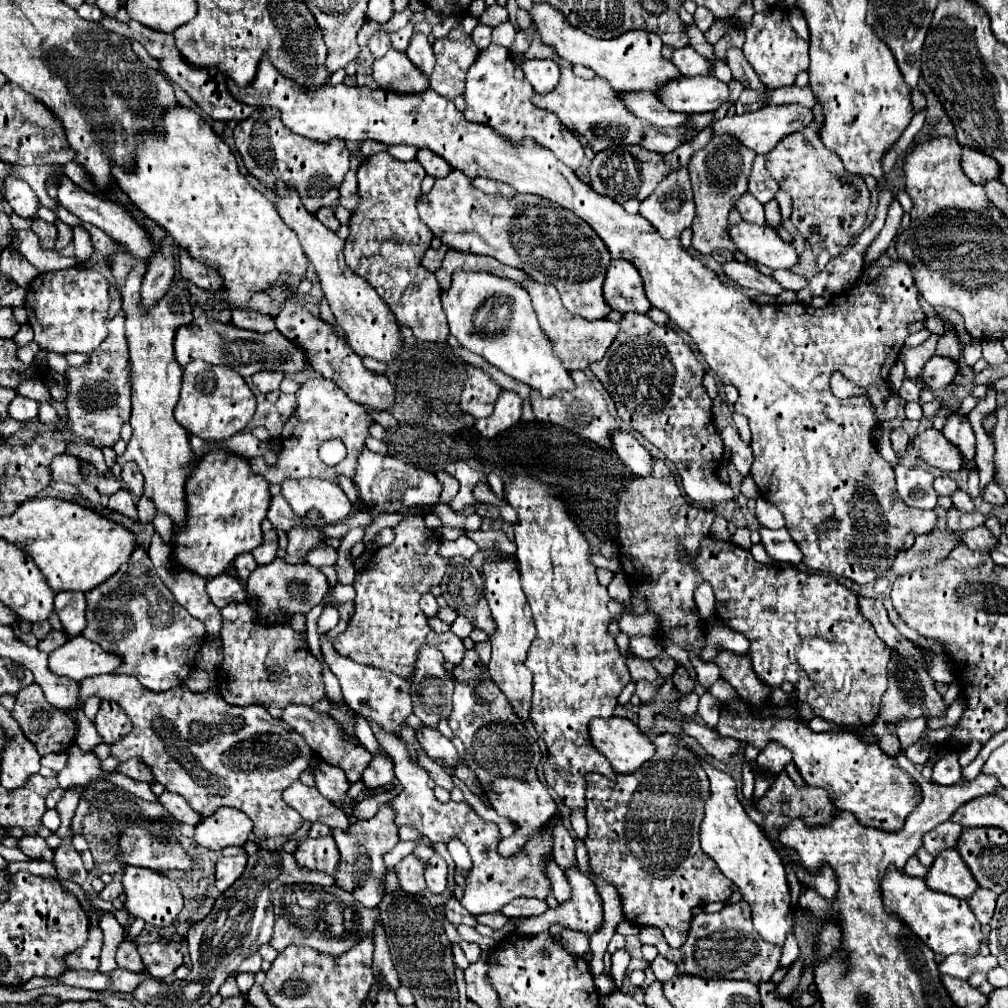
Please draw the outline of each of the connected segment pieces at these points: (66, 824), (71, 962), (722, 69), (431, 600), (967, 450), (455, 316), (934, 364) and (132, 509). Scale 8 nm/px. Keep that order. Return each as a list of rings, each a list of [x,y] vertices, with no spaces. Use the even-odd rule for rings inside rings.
[[[66,791],[66,793],[62,795],[62,799],[58,801],[56,809],[58,809],[60,819],[62,819],[62,825],[60,825],[60,829],[56,831],[58,837],[72,837],[72,833],[70,833],[70,821],[72,821],[72,815],[74,815],[76,807],[78,807],[78,799],[80,799],[78,793]]]
[[[92,925],[90,927],[88,943],[84,947],[80,947],[78,951],[74,951],[72,955],[66,955],[64,961],[66,961],[68,969],[88,969],[88,971],[96,971],[98,969],[100,949],[102,949],[102,931],[100,931],[100,927]]]
[[[714,55],[714,77],[722,79],[724,83],[728,83],[728,81],[732,79],[732,73],[730,73],[730,69],[728,69],[726,61],[724,61],[724,59],[720,59],[718,55]]]
[[[424,593],[422,599],[420,599],[420,609],[424,611],[426,617],[434,617],[436,611],[438,611],[438,603],[436,603],[436,597],[432,593]]]
[[[950,411],[942,433],[946,435],[950,443],[954,443],[962,451],[966,461],[974,457],[974,431],[972,431],[970,421],[964,415],[960,415],[958,411]]]
[[[458,269],[452,275],[452,287],[442,291],[442,309],[448,317],[450,333],[460,345],[482,355],[506,375],[528,383],[544,397],[572,391],[572,375],[564,369],[560,359],[556,359],[556,353],[552,353],[552,341],[540,331],[534,307],[520,283],[490,273],[466,273]],[[496,323],[500,325],[500,331],[496,331]]]
[[[934,355],[924,367],[924,381],[932,391],[950,387],[956,375],[958,375],[958,363],[950,357]]]
[[[118,491],[116,495],[110,497],[108,501],[108,509],[110,511],[116,511],[116,513],[122,513],[134,521],[138,521],[138,513],[136,513],[136,505],[132,501],[132,495],[128,491]]]

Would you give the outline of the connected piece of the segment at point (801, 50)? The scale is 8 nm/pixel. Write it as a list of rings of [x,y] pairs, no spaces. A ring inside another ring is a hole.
[[[774,5],[762,13],[754,13],[752,25],[746,27],[746,41],[742,51],[766,87],[794,85],[796,75],[808,69],[808,43],[796,35],[788,13]]]

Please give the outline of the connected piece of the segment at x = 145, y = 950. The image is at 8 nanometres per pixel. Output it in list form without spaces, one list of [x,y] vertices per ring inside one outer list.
[[[162,941],[142,943],[142,945],[138,945],[138,953],[142,957],[144,969],[152,977],[172,975],[184,961],[184,955],[176,945],[168,945],[168,943],[162,943]]]

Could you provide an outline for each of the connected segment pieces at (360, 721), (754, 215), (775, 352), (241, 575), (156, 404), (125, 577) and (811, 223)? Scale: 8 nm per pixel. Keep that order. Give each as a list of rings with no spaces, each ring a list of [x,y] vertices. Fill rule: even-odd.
[[[358,715],[356,718],[356,736],[373,755],[374,753],[388,755],[386,750],[376,740],[368,721],[366,721],[366,719],[364,719],[361,715]]]
[[[750,193],[742,195],[742,199],[736,203],[736,209],[740,211],[740,215],[742,215],[744,221],[750,221],[750,223],[756,223],[756,225],[764,223],[764,207]]]
[[[264,55],[264,59],[262,59],[260,65],[258,65],[258,71],[256,71],[254,81],[252,81],[248,87],[238,87],[236,83],[232,83],[232,79],[228,79],[228,91],[232,91],[232,97],[234,97],[234,99],[240,99],[240,101],[246,103],[246,105],[252,105],[252,107],[268,107],[268,105],[270,105],[270,107],[280,109],[280,113],[282,113],[282,123],[284,123],[288,129],[292,129],[294,133],[304,135],[304,137],[308,137],[308,139],[316,139],[316,141],[328,141],[328,139],[332,139],[332,137],[338,137],[338,139],[344,139],[344,141],[348,141],[348,139],[350,139],[350,141],[366,141],[366,139],[372,139],[372,141],[380,141],[380,143],[386,143],[386,145],[406,143],[406,145],[414,145],[414,147],[418,147],[418,149],[420,149],[420,147],[426,147],[426,149],[434,151],[436,155],[440,155],[442,159],[446,159],[448,165],[452,165],[454,169],[462,171],[462,173],[468,175],[470,179],[474,179],[474,177],[486,177],[486,179],[492,179],[492,181],[508,183],[508,185],[512,185],[512,187],[514,187],[518,193],[522,193],[522,195],[524,195],[524,193],[542,195],[544,199],[548,199],[548,201],[552,201],[552,203],[558,203],[558,205],[570,209],[572,213],[576,213],[580,219],[584,219],[584,221],[598,233],[598,237],[606,243],[606,247],[608,247],[608,251],[610,251],[612,257],[622,257],[622,259],[634,263],[634,267],[636,267],[636,269],[640,271],[640,275],[642,275],[644,291],[646,291],[646,297],[650,299],[652,307],[664,311],[664,313],[672,319],[672,323],[674,323],[676,327],[680,327],[682,331],[686,331],[686,333],[692,337],[692,341],[696,343],[700,355],[702,355],[704,361],[710,365],[710,369],[722,379],[724,385],[734,385],[734,387],[738,389],[740,397],[738,397],[738,401],[736,401],[734,407],[736,407],[736,413],[742,413],[742,415],[748,417],[748,421],[750,421],[750,431],[752,431],[750,447],[752,447],[752,451],[754,451],[754,463],[752,463],[750,475],[752,475],[752,479],[756,481],[760,495],[762,495],[766,501],[770,501],[770,503],[784,515],[784,519],[786,519],[786,529],[790,531],[792,539],[794,539],[794,541],[798,543],[798,547],[802,549],[802,553],[804,553],[802,563],[804,563],[806,567],[810,567],[810,569],[814,569],[814,571],[820,571],[820,573],[834,575],[834,577],[852,579],[852,581],[858,583],[858,585],[866,585],[866,583],[870,583],[870,581],[876,581],[876,579],[880,579],[880,577],[886,577],[890,565],[894,563],[894,557],[896,557],[900,551],[910,549],[912,543],[914,543],[914,539],[916,539],[918,535],[930,533],[930,531],[938,525],[938,515],[936,515],[934,511],[912,509],[912,507],[908,507],[908,505],[900,499],[900,495],[896,493],[894,469],[892,469],[892,465],[890,465],[890,463],[878,453],[878,449],[876,449],[874,433],[876,433],[878,421],[876,421],[876,407],[874,407],[874,403],[870,403],[870,397],[868,397],[868,395],[860,395],[860,397],[852,397],[852,399],[836,399],[836,397],[832,395],[832,391],[830,391],[830,377],[832,377],[832,373],[836,373],[836,371],[840,371],[844,377],[852,379],[858,387],[864,387],[864,389],[868,389],[868,387],[872,387],[872,385],[876,385],[876,383],[880,383],[880,385],[884,385],[884,387],[890,387],[890,369],[892,369],[892,365],[896,363],[896,359],[898,359],[898,355],[900,355],[900,351],[902,351],[902,347],[904,347],[906,337],[910,335],[910,329],[908,329],[910,323],[914,323],[914,321],[924,321],[924,317],[926,317],[924,311],[922,311],[922,307],[920,307],[920,303],[918,303],[918,291],[916,291],[916,283],[914,283],[914,279],[912,279],[912,271],[910,271],[908,263],[904,263],[902,259],[892,259],[886,251],[884,251],[878,259],[874,259],[872,263],[868,263],[868,261],[864,259],[864,263],[862,263],[862,275],[856,279],[856,283],[854,283],[850,289],[842,291],[840,295],[832,297],[832,299],[828,301],[828,305],[822,307],[822,309],[814,309],[814,307],[806,305],[806,303],[788,303],[788,305],[768,303],[768,305],[760,305],[760,303],[752,301],[744,291],[740,291],[740,289],[736,289],[736,287],[726,287],[726,285],[720,281],[720,277],[718,277],[712,269],[708,269],[700,259],[692,257],[692,255],[680,245],[678,239],[668,239],[668,241],[662,239],[662,237],[658,235],[658,231],[652,227],[652,223],[648,223],[648,219],[644,219],[644,217],[638,215],[638,213],[636,213],[636,215],[630,215],[630,213],[628,213],[622,205],[618,205],[614,199],[608,199],[608,197],[604,197],[604,195],[596,195],[596,193],[590,189],[590,185],[584,183],[570,167],[566,167],[564,163],[560,163],[560,159],[556,159],[556,155],[554,155],[552,151],[548,151],[548,147],[540,147],[540,143],[536,143],[534,139],[528,139],[528,137],[526,137],[526,139],[520,139],[518,143],[514,143],[512,139],[502,137],[502,135],[498,135],[496,131],[492,131],[492,127],[484,127],[484,123],[466,121],[464,115],[454,107],[452,101],[448,101],[448,99],[436,95],[432,89],[428,89],[428,91],[424,91],[424,93],[394,93],[394,91],[380,91],[380,87],[376,87],[376,89],[370,89],[370,87],[348,87],[348,85],[344,85],[344,83],[342,83],[342,85],[322,85],[322,87],[316,87],[316,89],[306,89],[306,87],[300,87],[298,83],[294,83],[290,77],[280,75],[280,71],[268,61],[268,55]],[[830,515],[840,521],[838,529],[832,531],[830,535],[816,535],[814,527],[816,527],[820,521],[824,521],[826,517],[830,517]]]
[[[240,553],[240,555],[236,557],[234,565],[236,565],[236,569],[238,569],[238,578],[246,581],[250,573],[256,569],[258,563],[256,563],[256,559],[252,557],[252,553]]]
[[[124,249],[106,257],[116,287],[122,297],[122,309],[126,313],[126,341],[128,341],[128,363],[130,363],[130,383],[132,383],[132,415],[130,425],[134,429],[132,439],[116,462],[123,465],[134,461],[144,475],[144,497],[148,497],[158,513],[172,519],[174,533],[186,525],[186,493],[184,485],[192,469],[198,465],[196,453],[190,447],[188,433],[174,419],[174,407],[178,403],[178,393],[182,385],[182,367],[174,357],[174,337],[178,327],[190,323],[192,305],[190,291],[184,279],[172,281],[164,299],[156,307],[144,309],[140,303],[140,283],[144,281],[146,261],[128,255]]]
[[[138,545],[132,551],[128,563],[124,563],[110,579],[90,589],[86,593],[86,601],[88,601],[88,611],[86,611],[88,625],[82,631],[82,635],[86,639],[100,643],[106,651],[114,651],[124,657],[124,663],[116,669],[116,673],[134,675],[150,691],[168,691],[176,685],[182,685],[188,679],[190,671],[196,665],[196,653],[200,651],[206,639],[206,629],[204,623],[194,619],[166,589],[162,579],[154,573],[154,565],[144,547]]]
[[[806,127],[782,139],[766,155],[766,169],[778,185],[790,193],[794,203],[792,223],[806,237],[814,255],[828,249],[830,255],[836,257],[864,229],[870,209],[870,191],[864,177],[844,171],[840,157],[824,147],[814,127]]]

